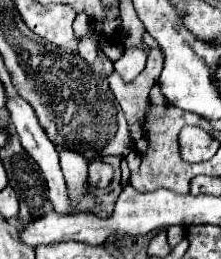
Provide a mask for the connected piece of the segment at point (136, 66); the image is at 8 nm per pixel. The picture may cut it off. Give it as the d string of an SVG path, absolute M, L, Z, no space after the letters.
M125 46L123 56L115 62L115 70L123 78L123 82L129 84L143 72L145 60L147 60L147 54L139 46Z

